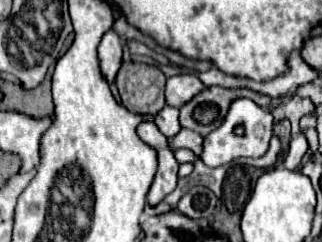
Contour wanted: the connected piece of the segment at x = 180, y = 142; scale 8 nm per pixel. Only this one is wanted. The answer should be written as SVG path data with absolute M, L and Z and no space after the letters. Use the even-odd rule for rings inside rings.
M182 128L172 140L170 140L170 148L176 150L176 148L190 148L196 156L202 154L202 148L204 148L204 138L200 134L196 134L194 130L188 130L188 128Z

